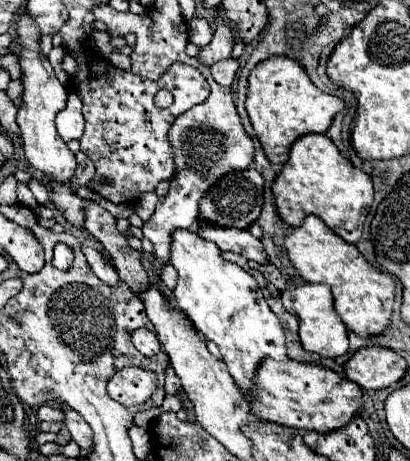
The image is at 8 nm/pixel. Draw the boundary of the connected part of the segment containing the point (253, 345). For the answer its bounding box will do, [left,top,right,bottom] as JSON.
[171,229,289,399]

